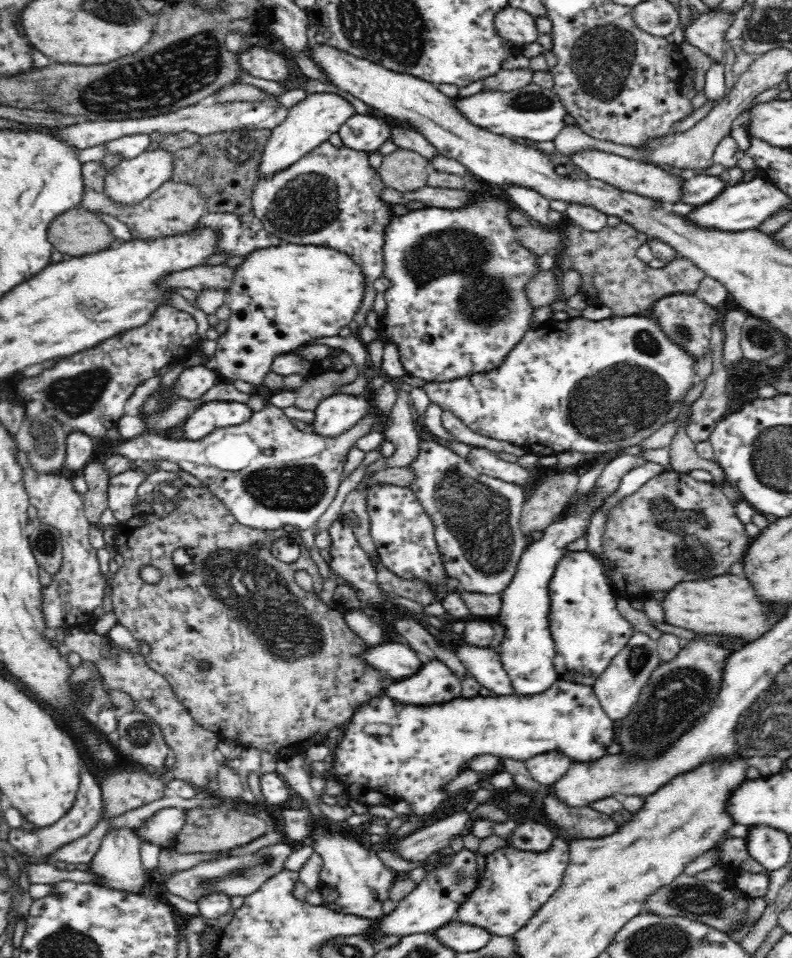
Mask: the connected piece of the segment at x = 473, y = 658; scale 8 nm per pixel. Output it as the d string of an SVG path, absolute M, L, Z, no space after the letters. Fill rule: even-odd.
M457 642L454 652L474 679L492 694L506 696L516 694L508 673L503 669L498 650L468 646Z

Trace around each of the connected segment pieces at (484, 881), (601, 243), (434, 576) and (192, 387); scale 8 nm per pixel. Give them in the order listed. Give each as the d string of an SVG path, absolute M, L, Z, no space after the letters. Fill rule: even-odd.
M560 837L552 840L550 848L544 851L518 851L507 844L489 853L485 856L484 873L452 920L486 929L490 936L514 936L560 888L568 856L569 843Z
M622 221L618 226L606 226L598 232L584 230L581 226L568 226L564 230L565 241L558 258L556 271L562 277L568 268L576 268L582 275L580 291L592 303L608 306L613 316L647 314L654 303L673 294L695 294L706 273L689 258L680 257L674 266L662 269L648 267L636 257L636 250L650 236Z
M381 482L369 486L366 489L366 510L370 517L370 537L382 565L402 579L422 581L428 585L434 593L434 602L440 603L445 609L448 621L470 619L471 612L462 598L462 591L450 585L452 579L444 568L432 519L411 487ZM444 585L450 585L450 590L440 597L438 587Z
M198 364L198 366L185 367L176 379L173 392L184 398L200 398L207 390L222 379L212 366Z

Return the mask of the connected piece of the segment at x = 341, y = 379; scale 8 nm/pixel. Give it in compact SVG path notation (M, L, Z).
M355 365L340 367L310 376L300 388L294 390L296 408L313 411L319 402L339 393L339 388L356 380L358 368Z

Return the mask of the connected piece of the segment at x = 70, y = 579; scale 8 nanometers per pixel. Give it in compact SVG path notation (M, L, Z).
M20 451L17 454L23 466L25 477L24 484L29 501L38 509L37 518L41 523L54 525L61 532L61 544L63 558L58 572L52 575L48 585L42 585L42 616L45 618L47 630L62 629L63 632L80 629L87 634L94 633L94 624L90 621L96 620L94 610L104 600L106 590L106 578L100 574L100 564L96 559L97 548L90 542L90 522L85 515L83 495L76 492L70 479L56 473L40 474L30 469L26 453Z

